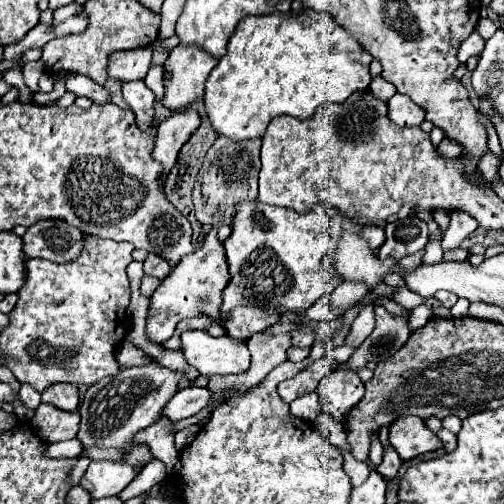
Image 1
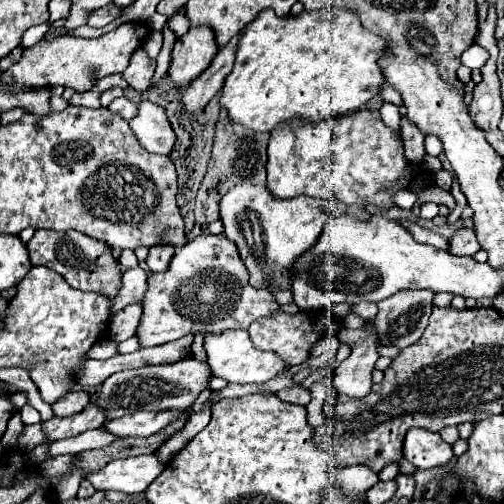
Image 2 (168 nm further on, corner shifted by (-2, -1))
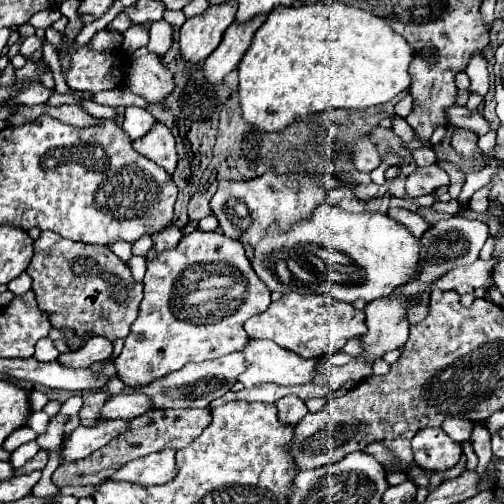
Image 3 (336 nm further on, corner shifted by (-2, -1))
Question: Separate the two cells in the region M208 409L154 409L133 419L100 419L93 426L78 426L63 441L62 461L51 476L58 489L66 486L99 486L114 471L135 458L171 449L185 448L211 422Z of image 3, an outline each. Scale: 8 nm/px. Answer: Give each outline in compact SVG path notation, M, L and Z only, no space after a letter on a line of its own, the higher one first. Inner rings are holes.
M187 408L187 409L154 409L148 413L141 414L138 418L132 419L132 425L128 433L121 434L116 441L109 442L109 445L94 450L85 458L71 462L61 461L61 464L51 476L52 483L58 489L66 486L99 486L106 481L114 471L135 458L146 454L154 454L163 450L171 449L178 451L185 448L201 435L203 429L211 422L211 414L208 409Z
M100 419L93 426L78 426L69 437L63 441L64 453L62 461L71 462L85 458L94 450L116 441L121 434L128 433L132 419Z

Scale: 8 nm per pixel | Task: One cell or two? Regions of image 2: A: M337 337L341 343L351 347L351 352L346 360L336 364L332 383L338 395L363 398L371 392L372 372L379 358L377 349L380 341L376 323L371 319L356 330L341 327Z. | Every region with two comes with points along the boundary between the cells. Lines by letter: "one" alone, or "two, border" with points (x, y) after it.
A: one

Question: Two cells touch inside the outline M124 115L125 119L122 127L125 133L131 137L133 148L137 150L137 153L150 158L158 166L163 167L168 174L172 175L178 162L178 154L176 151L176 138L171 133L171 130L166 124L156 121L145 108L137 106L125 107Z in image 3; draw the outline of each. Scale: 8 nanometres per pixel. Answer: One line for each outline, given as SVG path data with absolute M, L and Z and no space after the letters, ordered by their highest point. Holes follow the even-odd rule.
M137 106L125 107L124 115L125 119L123 120L122 127L132 141L143 137L156 122L156 119L148 110Z
M156 121L143 137L132 141L137 153L156 162L172 175L178 162L176 138L166 124Z

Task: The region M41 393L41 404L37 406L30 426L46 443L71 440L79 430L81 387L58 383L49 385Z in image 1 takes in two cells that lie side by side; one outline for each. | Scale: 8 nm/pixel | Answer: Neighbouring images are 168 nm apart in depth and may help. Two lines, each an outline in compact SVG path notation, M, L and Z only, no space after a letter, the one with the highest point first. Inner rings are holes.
M58 383L49 385L40 393L42 403L48 403L57 409L72 412L78 410L82 389L73 384Z
M42 402L37 406L34 417L29 420L36 435L42 437L46 443L57 443L57 441L75 438L79 430L79 422L78 410L63 411Z

